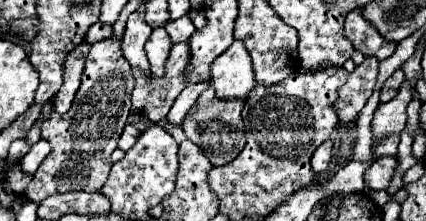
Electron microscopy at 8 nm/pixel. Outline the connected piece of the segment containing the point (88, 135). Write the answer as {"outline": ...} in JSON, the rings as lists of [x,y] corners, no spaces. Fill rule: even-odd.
{"outline":[[[102,40],[90,46],[82,84],[66,114],[50,112],[42,122],[40,138],[52,146],[50,156],[42,162],[32,182],[26,186],[26,198],[30,202],[42,202],[48,196],[64,194],[72,190],[100,192],[110,174],[110,154],[118,148],[118,138],[126,126],[130,114],[130,94],[134,88],[134,76],[130,64],[120,52],[118,40]]]}

